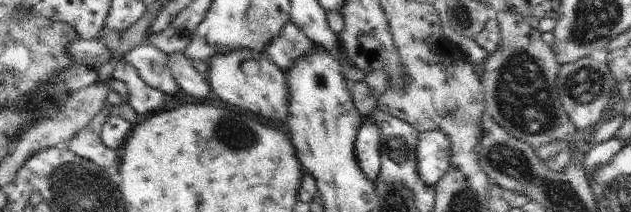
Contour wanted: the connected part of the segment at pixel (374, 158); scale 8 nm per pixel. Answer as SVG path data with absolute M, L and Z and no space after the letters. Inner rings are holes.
M372 116L363 117L355 141L355 158L365 178L372 183L380 176L380 122Z

